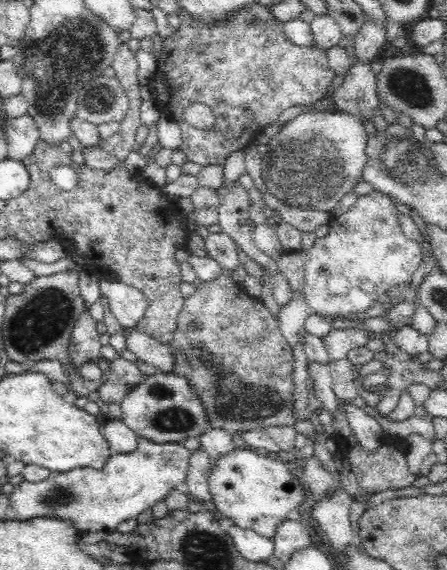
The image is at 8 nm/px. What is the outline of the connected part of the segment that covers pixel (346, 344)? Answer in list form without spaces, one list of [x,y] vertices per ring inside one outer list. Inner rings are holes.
[[[355,326],[349,329],[331,329],[329,334],[323,336],[321,340],[325,353],[327,353],[327,359],[334,362],[345,359],[352,348],[363,347],[363,344],[370,338],[369,329]]]

